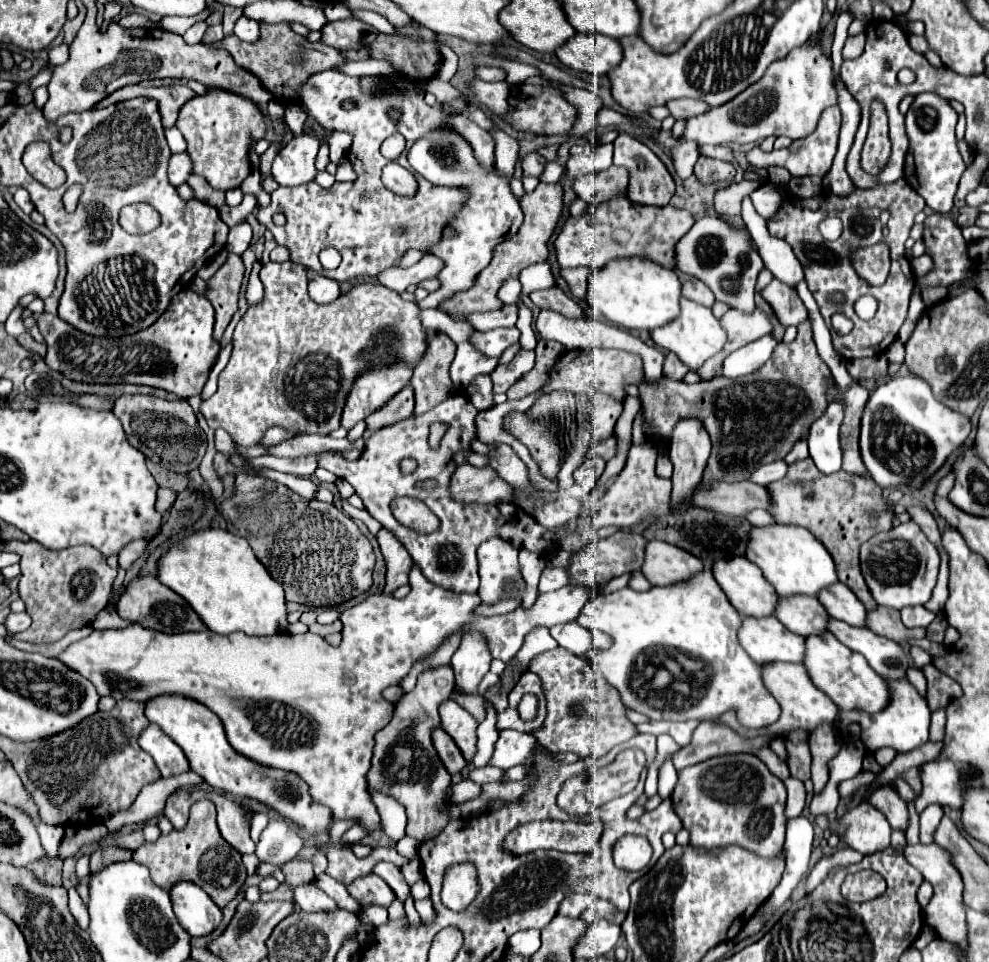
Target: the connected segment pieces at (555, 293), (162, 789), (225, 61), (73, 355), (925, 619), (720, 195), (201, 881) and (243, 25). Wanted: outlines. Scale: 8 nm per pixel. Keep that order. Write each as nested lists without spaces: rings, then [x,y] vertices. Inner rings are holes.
[[[557,286],[549,288],[549,290],[533,292],[531,300],[535,302],[535,306],[541,306],[543,310],[553,310],[553,312],[559,312],[567,318],[589,318],[585,314],[585,310]]]
[[[191,770],[181,774],[181,776],[175,776],[175,778],[160,778],[157,782],[143,787],[131,808],[115,812],[111,818],[105,820],[105,824],[111,832],[115,832],[125,824],[149,822],[163,812],[163,806],[165,806],[165,800],[169,796],[169,792],[173,792],[181,786],[187,786],[187,784],[201,784],[201,782],[203,780]]]
[[[87,12],[87,18],[77,32],[75,40],[69,46],[69,60],[53,68],[51,82],[47,84],[49,100],[43,108],[47,120],[57,120],[69,112],[83,112],[127,84],[139,84],[149,78],[181,78],[197,80],[209,88],[221,88],[237,96],[249,98],[259,106],[265,106],[271,100],[269,92],[257,84],[257,78],[251,72],[239,68],[233,56],[225,48],[215,48],[211,44],[187,46],[181,36],[169,34],[159,28],[121,28],[117,22],[111,22],[107,30],[99,30],[95,24],[95,12]]]
[[[191,288],[181,290],[169,304],[163,316],[145,332],[123,336],[117,340],[95,338],[77,332],[71,324],[53,314],[35,316],[39,332],[47,344],[45,362],[49,368],[65,374],[69,380],[99,382],[99,384],[147,384],[173,392],[179,398],[201,394],[209,368],[219,352],[213,340],[213,306]]]
[[[913,606],[913,608],[901,610],[901,620],[909,628],[917,628],[917,626],[927,628],[935,620],[935,614],[929,612],[925,606]]]
[[[743,180],[743,182],[731,184],[725,190],[719,190],[715,194],[715,208],[717,208],[717,212],[721,212],[721,216],[725,216],[725,220],[737,220],[737,224],[743,224],[741,222],[743,198],[749,196],[753,190],[757,190],[765,182],[767,180]]]
[[[199,800],[193,804],[193,814],[189,816],[189,822],[183,830],[173,830],[167,836],[159,836],[159,840],[153,844],[139,846],[133,852],[133,860],[147,866],[153,882],[165,892],[171,892],[173,884],[187,880],[201,886],[219,908],[225,908],[247,880],[241,854],[235,848],[229,848],[225,840],[221,840],[215,824],[215,808],[209,800]]]
[[[243,14],[243,16],[235,22],[235,30],[233,30],[233,34],[235,34],[239,40],[255,42],[255,40],[259,40],[259,24]]]

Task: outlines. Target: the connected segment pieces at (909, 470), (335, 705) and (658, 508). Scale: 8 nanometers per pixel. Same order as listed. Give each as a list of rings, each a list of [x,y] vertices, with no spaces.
[[[893,376],[877,386],[861,418],[861,456],[869,476],[883,488],[907,486],[919,490],[947,458],[959,450],[971,432],[971,420],[947,408],[933,396],[931,386],[919,376]]]
[[[414,563],[409,573],[411,591],[405,598],[397,600],[387,594],[369,594],[363,602],[345,610],[340,615],[343,623],[341,644],[329,646],[317,634],[287,634],[279,636],[247,636],[245,632],[233,632],[229,636],[203,632],[179,632],[165,634],[145,628],[137,622],[125,628],[93,630],[85,640],[71,644],[61,652],[61,662],[91,680],[101,692],[101,696],[113,696],[115,700],[139,700],[149,702],[151,698],[165,694],[179,694],[201,702],[211,712],[215,712],[227,732],[229,744],[257,760],[261,764],[271,764],[273,768],[297,772],[307,784],[313,800],[329,806],[333,816],[339,820],[355,820],[365,830],[373,832],[379,828],[379,812],[367,790],[365,774],[371,766],[373,736],[377,730],[389,724],[395,704],[383,698],[383,690],[401,684],[409,676],[413,666],[433,654],[445,644],[449,636],[461,632],[481,632],[487,640],[487,648],[493,658],[509,662],[523,646],[525,636],[537,626],[555,626],[577,620],[583,606],[591,600],[593,592],[601,592],[605,584],[595,588],[585,586],[565,586],[555,592],[539,594],[531,608],[519,606],[517,610],[501,616],[479,616],[475,608],[479,606],[479,596],[455,594],[441,586],[425,580],[420,568]]]
[[[643,442],[641,446],[631,446],[627,464],[623,472],[615,478],[609,486],[605,496],[599,500],[599,512],[583,516],[594,530],[599,530],[603,524],[617,524],[617,526],[635,526],[647,518],[661,518],[671,514],[669,510],[669,494],[671,494],[671,480],[659,478],[655,474],[655,460],[657,460],[657,446]]]

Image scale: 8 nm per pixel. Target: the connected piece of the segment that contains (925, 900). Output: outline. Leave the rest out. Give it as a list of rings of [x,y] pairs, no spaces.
[[[925,880],[925,882],[919,886],[919,892],[917,892],[917,900],[919,900],[921,908],[925,908],[925,906],[929,904],[931,896],[933,896],[933,886],[931,886],[931,884]]]

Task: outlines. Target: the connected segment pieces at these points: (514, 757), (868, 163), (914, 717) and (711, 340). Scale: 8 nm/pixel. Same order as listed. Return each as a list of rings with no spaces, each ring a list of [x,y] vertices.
[[[501,730],[499,740],[495,742],[495,754],[489,764],[507,770],[511,766],[525,764],[525,760],[529,760],[533,752],[541,750],[545,748],[535,740],[533,734],[523,734],[517,730]]]
[[[871,102],[871,124],[869,134],[861,152],[861,160],[867,172],[879,172],[881,166],[885,166],[885,160],[889,158],[889,124],[887,124],[887,112],[881,102]]]
[[[887,680],[889,688],[893,688],[893,704],[885,708],[885,712],[879,712],[877,716],[857,716],[857,712],[841,712],[837,726],[847,728],[849,724],[857,722],[861,726],[861,742],[867,746],[869,752],[875,752],[877,748],[893,748],[897,752],[909,752],[917,746],[923,746],[929,742],[929,722],[931,722],[931,710],[927,706],[927,700],[917,694],[917,690],[907,680]]]
[[[681,298],[681,316],[677,320],[673,320],[673,324],[667,324],[665,328],[657,328],[657,332],[651,332],[651,338],[665,352],[677,354],[677,358],[689,370],[697,372],[705,364],[705,360],[713,358],[719,352],[723,352],[723,346],[727,342],[727,332],[721,328],[719,320],[711,314],[709,308],[705,308],[701,304],[693,304],[691,300]]]

